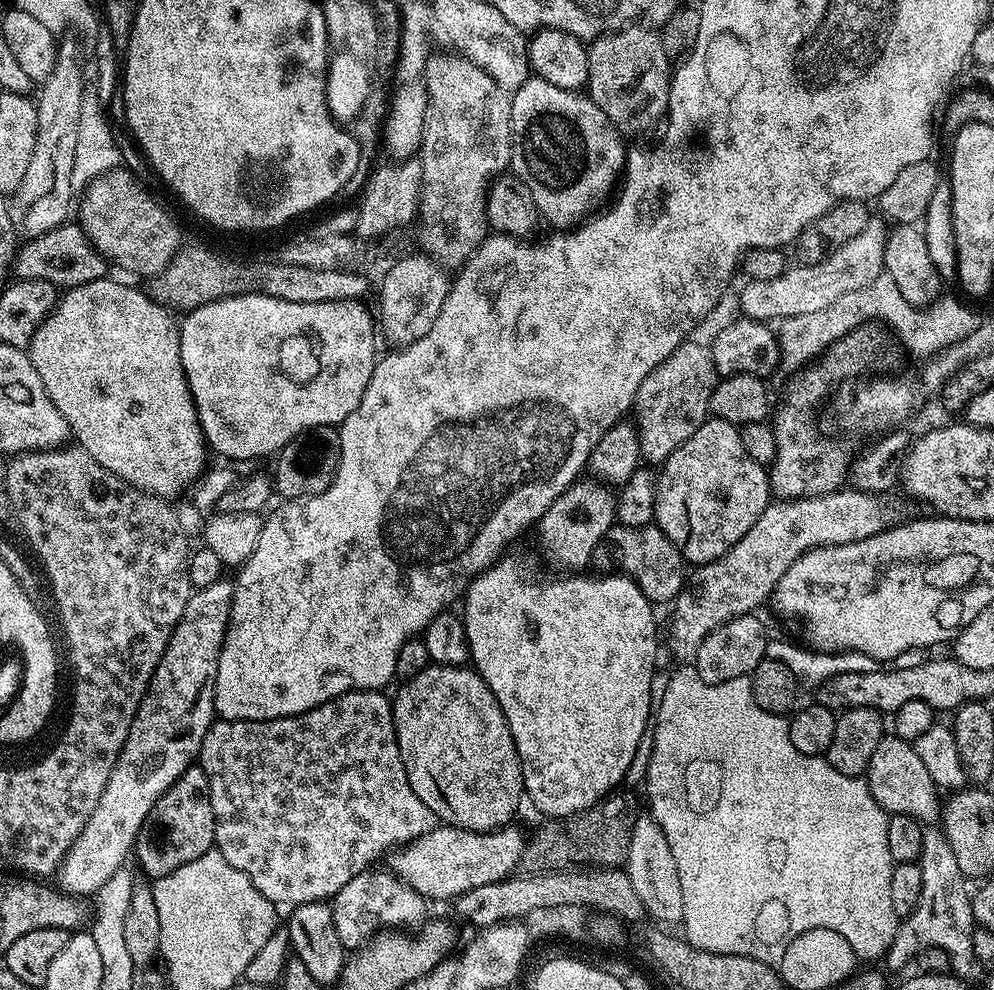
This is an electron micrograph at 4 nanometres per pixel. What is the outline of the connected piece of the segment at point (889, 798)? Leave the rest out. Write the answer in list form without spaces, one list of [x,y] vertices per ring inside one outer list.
[[[891,732],[885,733],[871,755],[866,779],[873,803],[889,815],[906,814],[926,826],[934,826],[941,821],[943,807],[940,790],[927,773],[926,766],[911,741],[898,738]]]

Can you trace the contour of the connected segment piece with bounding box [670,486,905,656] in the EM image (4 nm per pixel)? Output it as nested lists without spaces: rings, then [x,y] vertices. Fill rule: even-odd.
[[[851,486],[841,487],[835,492],[827,492],[821,496],[800,496],[796,500],[782,500],[777,499],[775,502],[770,502],[766,506],[766,510],[762,510],[762,514],[758,518],[758,522],[754,522],[754,526],[750,526],[750,530],[746,530],[746,534],[742,534],[742,538],[738,542],[734,542],[734,546],[730,546],[730,550],[726,550],[726,554],[722,554],[718,559],[712,560],[708,564],[701,564],[695,569],[696,572],[687,577],[684,581],[684,588],[677,594],[674,603],[671,605],[672,611],[672,648],[678,655],[684,656],[695,653],[696,647],[706,638],[706,634],[710,634],[718,626],[726,622],[738,618],[739,616],[747,616],[757,611],[756,607],[760,603],[767,601],[772,595],[773,589],[776,588],[778,578],[790,568],[796,559],[804,552],[810,551],[811,548],[820,548],[823,544],[849,544],[855,540],[862,538],[870,538],[874,534],[878,534],[887,528],[893,528],[898,523],[905,519],[904,504],[898,497],[892,496],[896,494],[889,494],[888,492],[859,492],[856,488]]]

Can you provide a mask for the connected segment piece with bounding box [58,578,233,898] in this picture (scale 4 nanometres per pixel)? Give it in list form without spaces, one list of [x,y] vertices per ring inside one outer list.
[[[231,579],[215,580],[210,582],[210,586],[195,589],[186,602],[186,610],[182,610],[182,618],[172,632],[170,642],[154,670],[152,681],[148,684],[148,692],[134,714],[130,734],[122,746],[118,762],[106,782],[106,788],[102,790],[102,798],[98,798],[94,814],[90,814],[86,826],[78,834],[76,841],[68,847],[68,852],[60,863],[58,884],[63,891],[81,898],[91,897],[116,870],[125,867],[124,859],[133,851],[136,836],[146,822],[154,802],[158,802],[165,790],[185,770],[193,767],[194,761],[199,757],[202,738],[206,738],[206,730],[214,723],[216,716],[218,658],[232,609],[232,585]]]

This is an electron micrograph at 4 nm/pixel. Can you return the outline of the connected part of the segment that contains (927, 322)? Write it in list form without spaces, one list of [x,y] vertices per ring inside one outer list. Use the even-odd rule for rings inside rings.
[[[887,274],[875,276],[866,286],[850,290],[850,294],[842,294],[842,298],[826,306],[826,310],[818,310],[818,314],[783,317],[778,324],[779,371],[785,372],[785,377],[788,378],[795,376],[801,368],[817,359],[847,332],[860,327],[862,322],[883,322],[890,332],[892,327],[893,334],[904,343],[906,351],[913,352],[914,355],[920,356],[919,358],[930,357],[935,352],[942,351],[949,342],[966,338],[966,334],[974,334],[978,316],[963,304],[965,303],[963,299],[960,300],[944,294],[930,305],[915,308],[906,302],[906,298],[902,298],[902,294],[898,294],[898,286],[894,286],[894,282]]]

